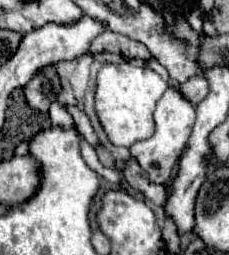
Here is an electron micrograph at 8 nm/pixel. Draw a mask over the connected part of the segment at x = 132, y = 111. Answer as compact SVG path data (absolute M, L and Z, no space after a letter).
M104 64L98 72L98 88L96 88L96 112L98 118L114 146L126 146L146 140L154 134L154 106L168 88L154 70L132 64Z

